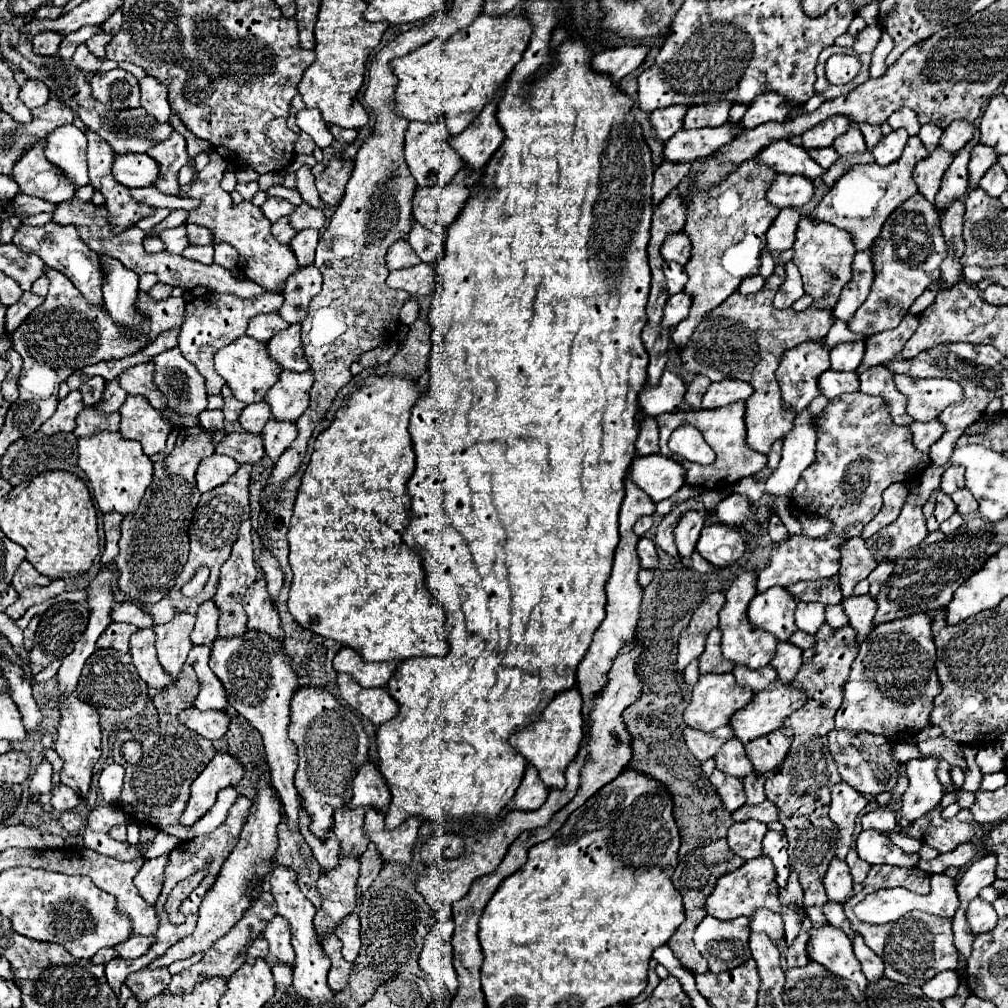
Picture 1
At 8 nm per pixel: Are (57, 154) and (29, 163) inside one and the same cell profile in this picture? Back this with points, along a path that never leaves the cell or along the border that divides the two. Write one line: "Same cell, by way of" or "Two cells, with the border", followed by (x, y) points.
Two cells, with the border (43, 143), (45, 157), (53, 165), (56, 165), (56, 168), (61, 169), (78, 187)

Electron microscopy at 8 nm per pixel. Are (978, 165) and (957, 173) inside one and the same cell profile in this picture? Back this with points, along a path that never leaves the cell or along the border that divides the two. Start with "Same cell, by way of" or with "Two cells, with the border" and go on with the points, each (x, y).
Two cells, with the border (969, 189), (968, 164), (970, 161), (970, 154), (972, 148)

